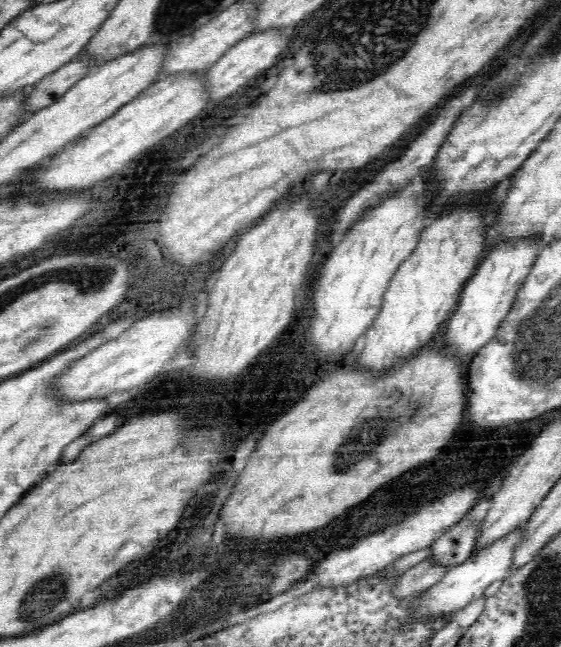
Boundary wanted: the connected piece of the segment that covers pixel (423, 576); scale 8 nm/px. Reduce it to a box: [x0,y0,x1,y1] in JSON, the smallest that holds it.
[392,558,448,599]

